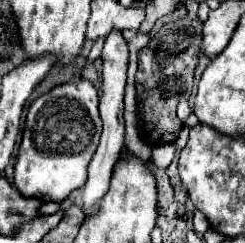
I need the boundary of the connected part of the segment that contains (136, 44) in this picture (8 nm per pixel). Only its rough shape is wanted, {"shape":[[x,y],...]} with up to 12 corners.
{"shape":[[125,30],[129,44],[127,78],[135,78],[137,52],[149,42],[147,34]]}

